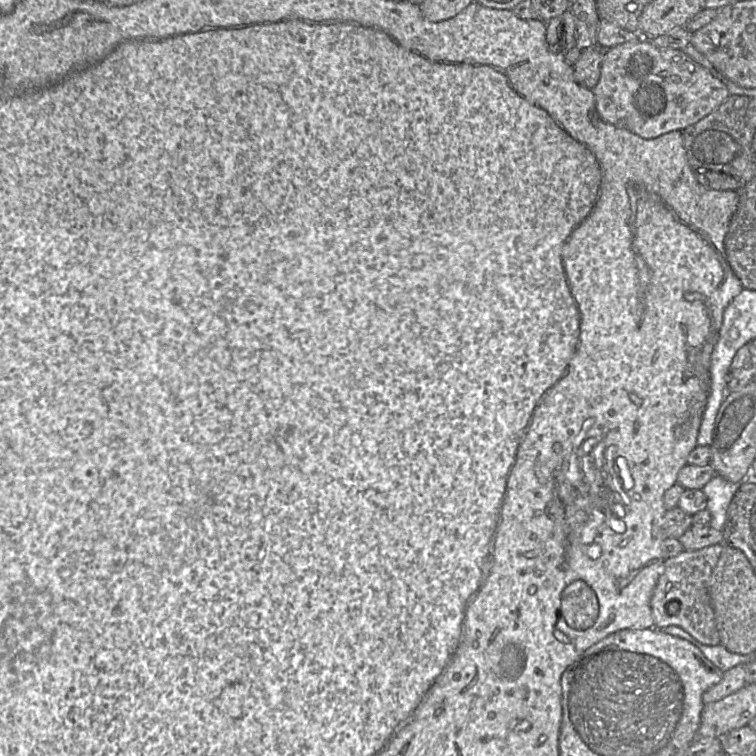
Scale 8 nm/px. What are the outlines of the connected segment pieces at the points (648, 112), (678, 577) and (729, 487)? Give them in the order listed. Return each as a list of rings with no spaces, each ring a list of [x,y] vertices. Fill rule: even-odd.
[[[644,38],[607,49],[601,64],[599,81],[591,91],[595,96],[596,111],[603,121],[644,139],[656,138],[674,130],[682,131],[713,112],[730,95],[721,80],[680,49],[657,47]]]
[[[718,543],[699,550],[683,550],[677,556],[665,559],[650,600],[653,628],[678,626],[702,644],[715,646],[721,643],[709,596],[709,584],[722,548],[723,543]]]
[[[715,475],[701,490],[707,498],[706,510],[711,514],[709,526],[723,530],[727,509],[738,490],[740,483],[733,483],[724,477]]]

